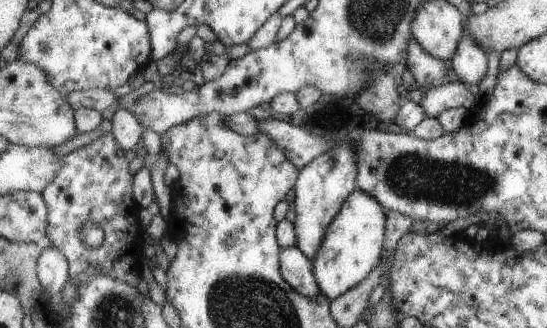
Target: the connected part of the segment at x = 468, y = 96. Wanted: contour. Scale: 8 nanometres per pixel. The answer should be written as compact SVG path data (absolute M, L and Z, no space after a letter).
M449 82L425 92L419 104L426 108L429 117L438 117L445 110L459 107L474 110L478 107L476 100L478 99L475 98L475 89L471 86L464 86L460 82Z

